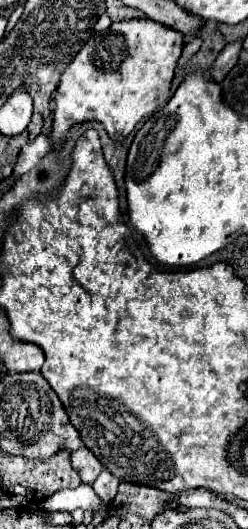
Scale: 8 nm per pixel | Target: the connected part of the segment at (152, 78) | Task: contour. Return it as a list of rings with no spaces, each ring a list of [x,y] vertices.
[[[124,20],[124,22],[114,22],[106,32],[94,34],[88,44],[76,54],[72,64],[62,74],[62,80],[58,84],[56,96],[54,96],[54,112],[52,112],[52,132],[50,132],[50,142],[54,148],[62,146],[66,142],[66,134],[82,122],[100,122],[108,136],[114,142],[122,142],[134,128],[136,124],[150,116],[158,106],[164,106],[170,96],[170,86],[174,78],[174,70],[178,64],[178,58],[182,56],[184,48],[184,36],[172,28],[166,28],[158,22],[152,20]]]

